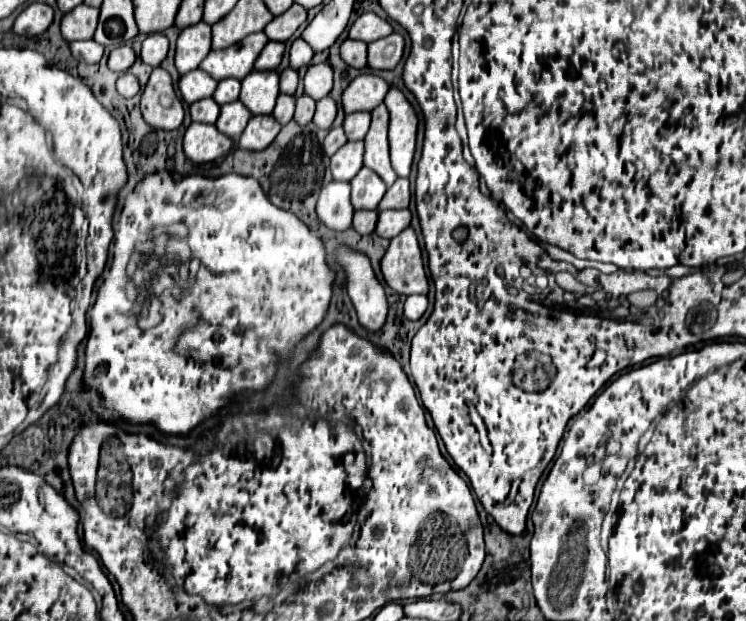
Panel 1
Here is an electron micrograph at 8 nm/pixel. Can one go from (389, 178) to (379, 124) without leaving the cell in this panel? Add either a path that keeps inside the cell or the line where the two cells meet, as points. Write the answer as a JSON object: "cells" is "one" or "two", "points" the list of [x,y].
{"cells":"one","points":[[382,151]]}

